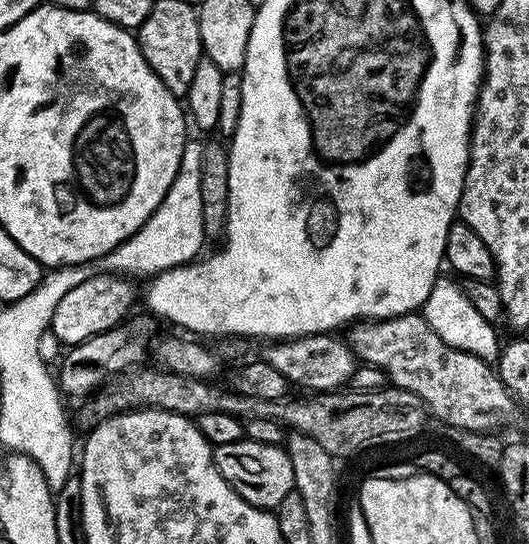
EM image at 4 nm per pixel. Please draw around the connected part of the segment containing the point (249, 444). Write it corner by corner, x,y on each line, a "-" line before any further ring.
246,437
233,441
233,445
221,445
214,448
215,464
229,481
229,485
249,505
264,509
274,509
285,501
289,492
295,490
293,479
293,467
283,447
273,445
261,445
257,441

